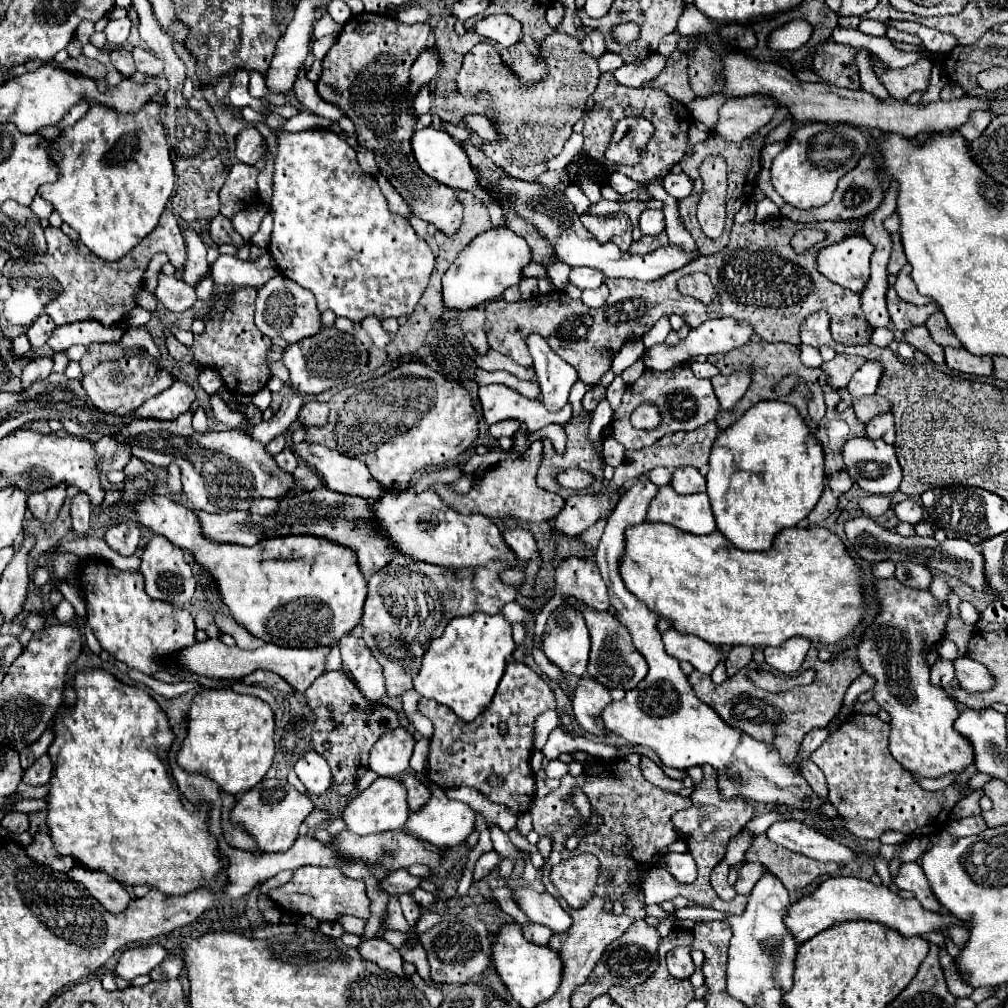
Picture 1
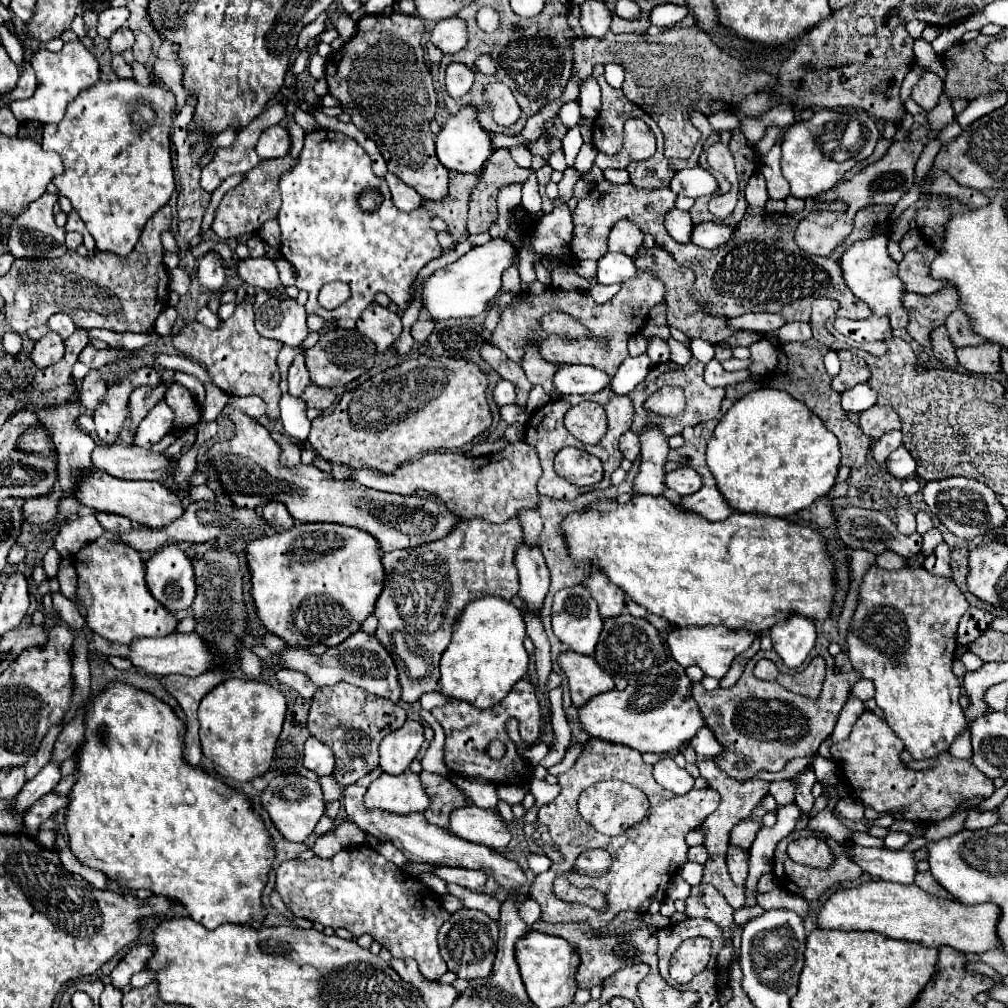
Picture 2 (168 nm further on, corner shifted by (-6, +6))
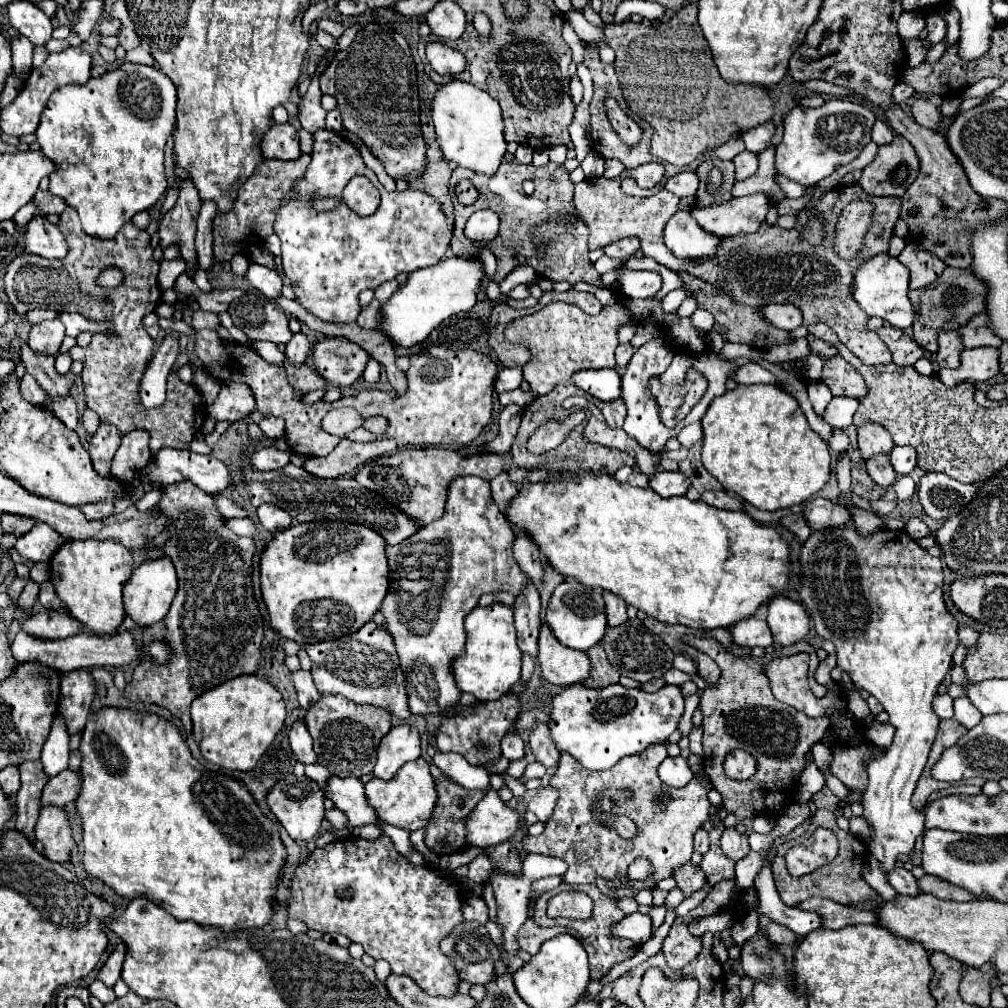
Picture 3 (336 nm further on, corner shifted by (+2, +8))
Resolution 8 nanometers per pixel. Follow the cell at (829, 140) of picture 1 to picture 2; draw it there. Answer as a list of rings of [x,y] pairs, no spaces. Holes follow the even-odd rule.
[[[821,109],[809,121],[791,125],[781,143],[781,171],[791,185],[791,195],[807,199],[833,189],[847,171],[873,153],[877,139],[875,121],[861,109]]]

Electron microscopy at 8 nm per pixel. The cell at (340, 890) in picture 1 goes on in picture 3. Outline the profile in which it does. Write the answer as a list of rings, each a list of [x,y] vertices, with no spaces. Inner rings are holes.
[[[381,835],[375,841],[361,837],[347,837],[325,847],[317,847],[307,861],[299,865],[293,879],[293,899],[289,919],[301,919],[309,929],[321,933],[341,933],[353,943],[361,943],[365,953],[373,959],[385,959],[393,975],[411,977],[427,995],[453,997],[459,987],[459,973],[449,957],[441,953],[439,943],[463,921],[463,899],[459,897],[459,883],[453,877],[443,877],[437,869],[427,865],[413,865],[407,857],[395,851],[393,841]]]

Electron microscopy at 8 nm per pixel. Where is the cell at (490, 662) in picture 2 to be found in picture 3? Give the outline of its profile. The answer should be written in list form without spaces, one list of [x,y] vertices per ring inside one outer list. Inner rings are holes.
[[[493,603],[489,607],[475,607],[465,617],[467,643],[465,653],[453,663],[457,687],[463,693],[473,693],[479,701],[495,701],[505,695],[521,677],[521,651],[515,641],[513,607]]]

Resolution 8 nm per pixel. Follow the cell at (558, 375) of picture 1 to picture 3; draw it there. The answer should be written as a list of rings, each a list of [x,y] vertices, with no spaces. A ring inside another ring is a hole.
[[[595,369],[595,371],[577,371],[573,381],[579,389],[587,391],[591,397],[601,401],[613,401],[621,397],[621,377],[615,369]]]

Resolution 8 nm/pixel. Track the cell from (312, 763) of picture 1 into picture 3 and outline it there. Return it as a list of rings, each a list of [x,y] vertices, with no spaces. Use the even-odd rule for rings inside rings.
[[[299,717],[291,729],[289,729],[289,745],[291,745],[291,751],[293,755],[297,755],[297,759],[301,763],[317,763],[317,755],[313,751],[313,739],[307,731],[307,725],[305,721]]]

